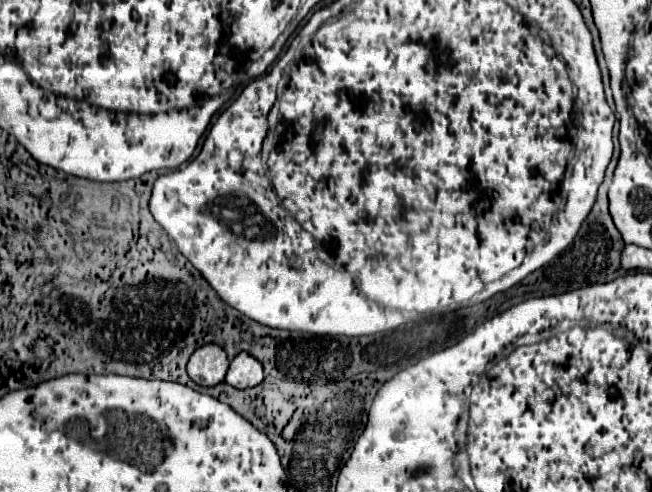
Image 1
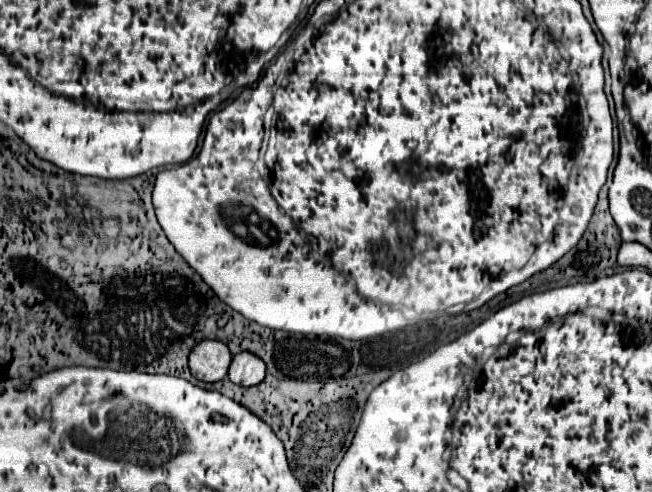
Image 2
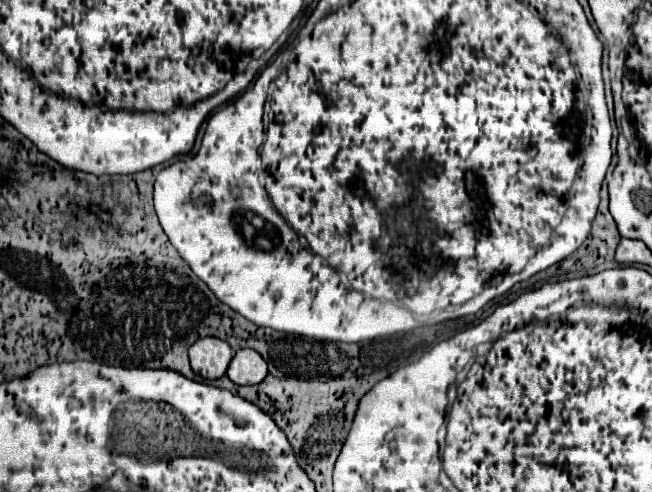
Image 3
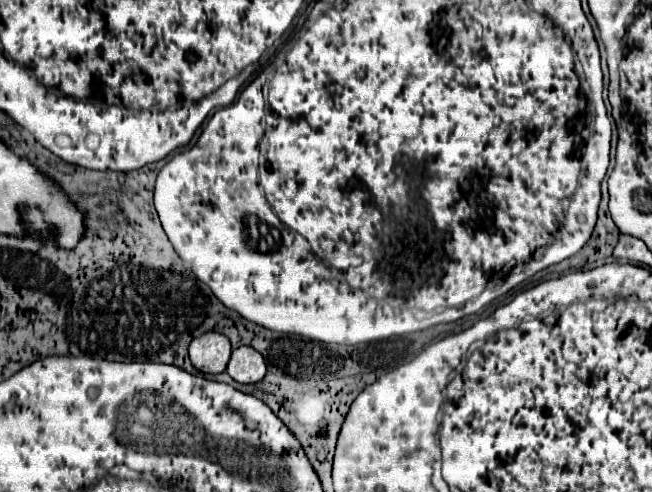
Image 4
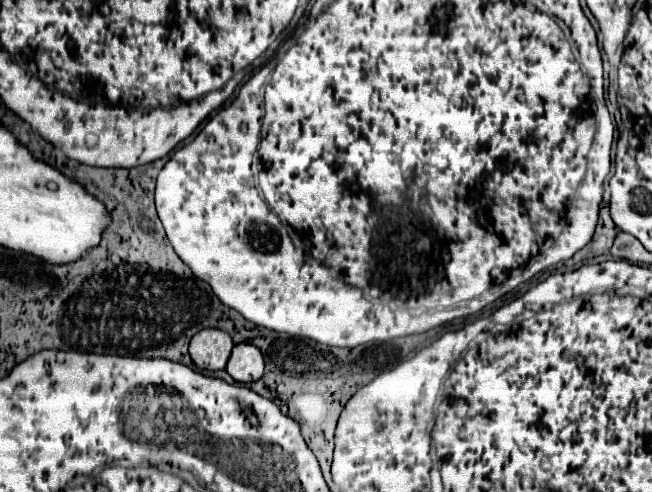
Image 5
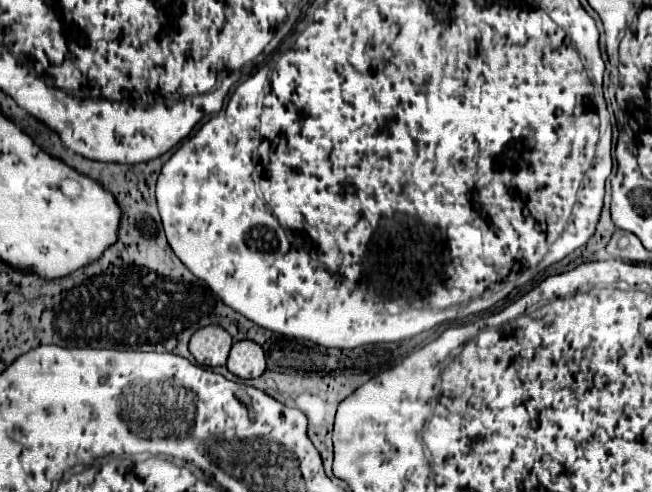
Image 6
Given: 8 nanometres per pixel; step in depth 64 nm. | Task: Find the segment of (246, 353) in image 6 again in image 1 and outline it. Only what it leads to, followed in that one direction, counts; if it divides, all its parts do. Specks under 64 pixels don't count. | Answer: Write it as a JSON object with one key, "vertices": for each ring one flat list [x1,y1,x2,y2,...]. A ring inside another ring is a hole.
{"vertices":[[246,352,238,354,232,362,230,362,230,370,226,374,226,382,238,390,246,390,246,388,254,388,262,382,262,364,254,358,248,356]]}

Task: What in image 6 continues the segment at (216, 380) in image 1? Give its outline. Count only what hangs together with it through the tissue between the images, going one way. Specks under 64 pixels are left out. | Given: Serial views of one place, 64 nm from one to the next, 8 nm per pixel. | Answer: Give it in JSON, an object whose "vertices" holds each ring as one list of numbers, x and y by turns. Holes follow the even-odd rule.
{"vertices":[[206,326,190,338,190,352,200,366,224,366,232,348,232,336,220,326]]}

